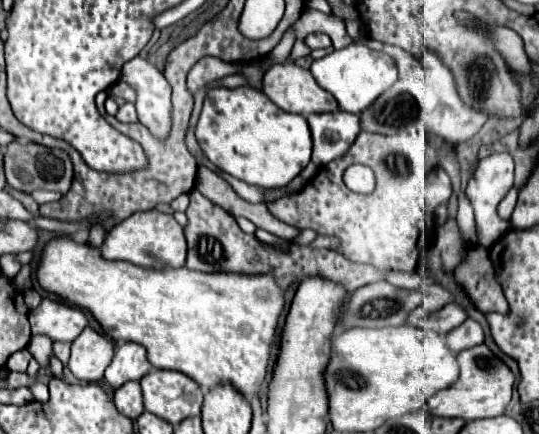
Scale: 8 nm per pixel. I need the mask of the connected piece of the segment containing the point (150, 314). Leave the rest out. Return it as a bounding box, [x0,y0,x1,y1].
[37,236,283,398]

